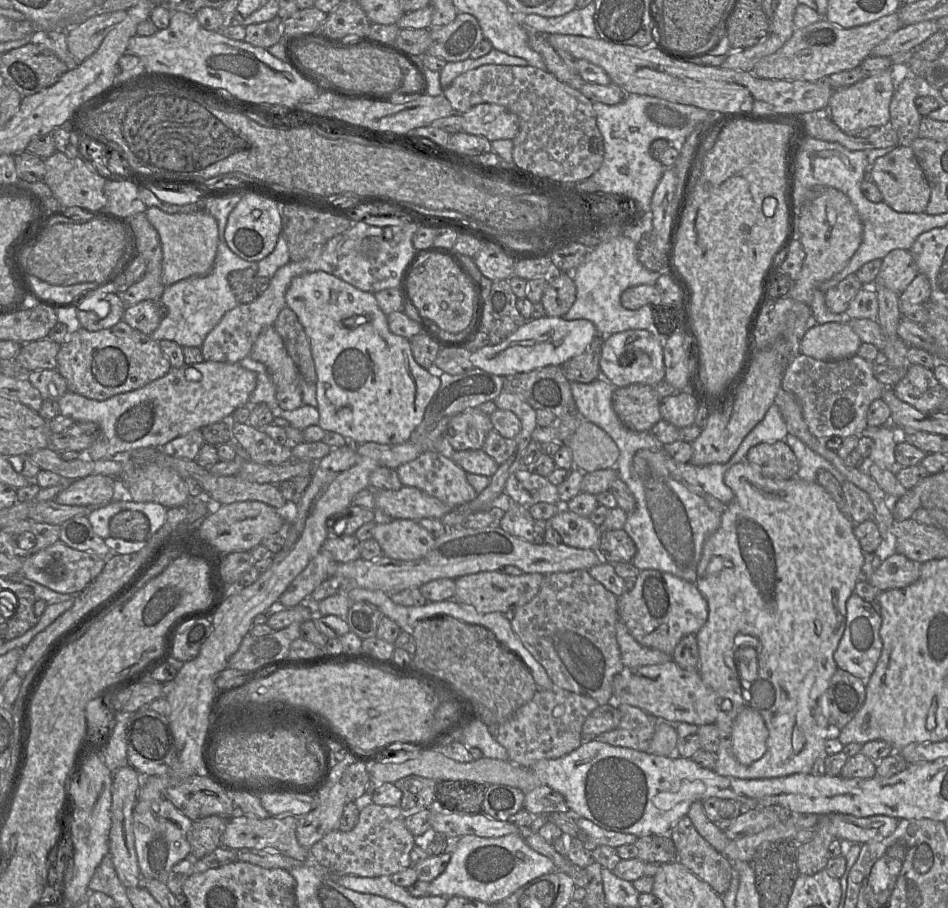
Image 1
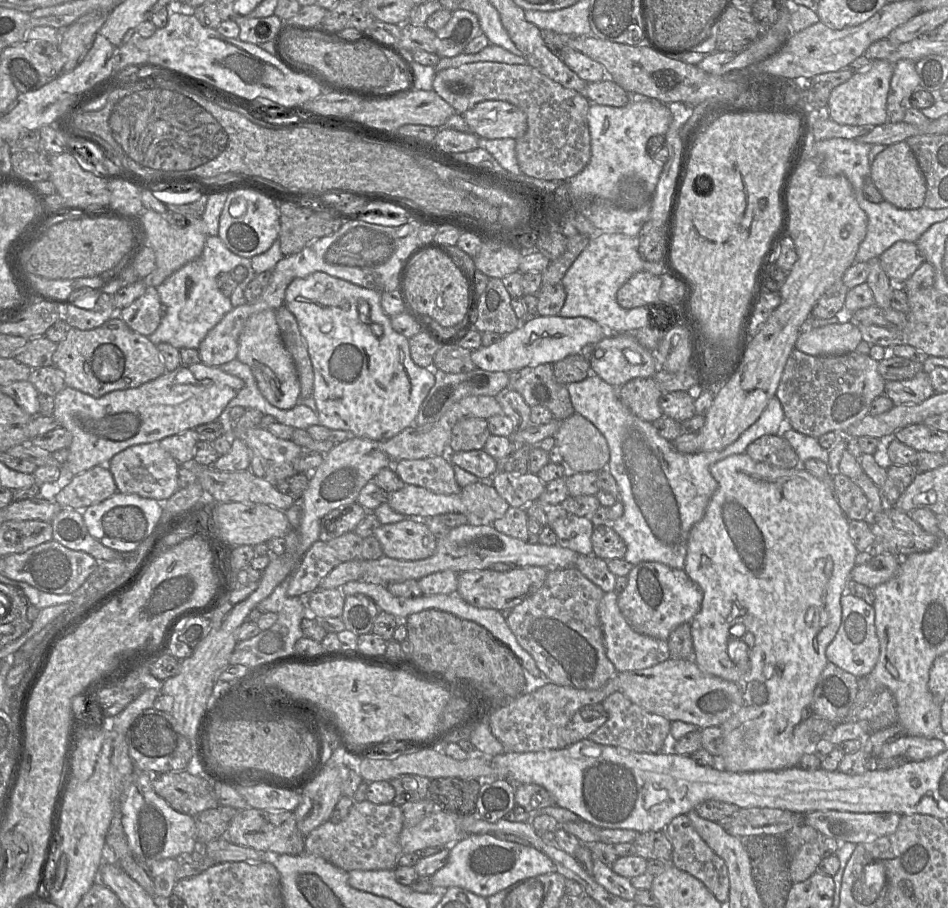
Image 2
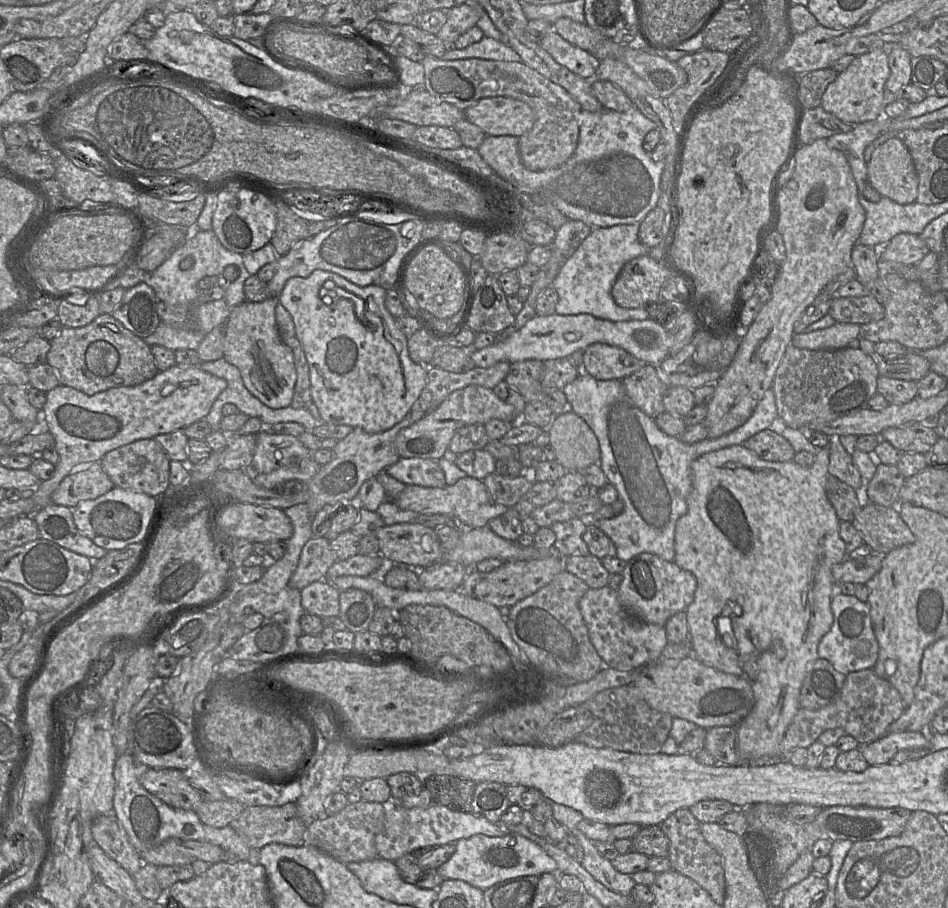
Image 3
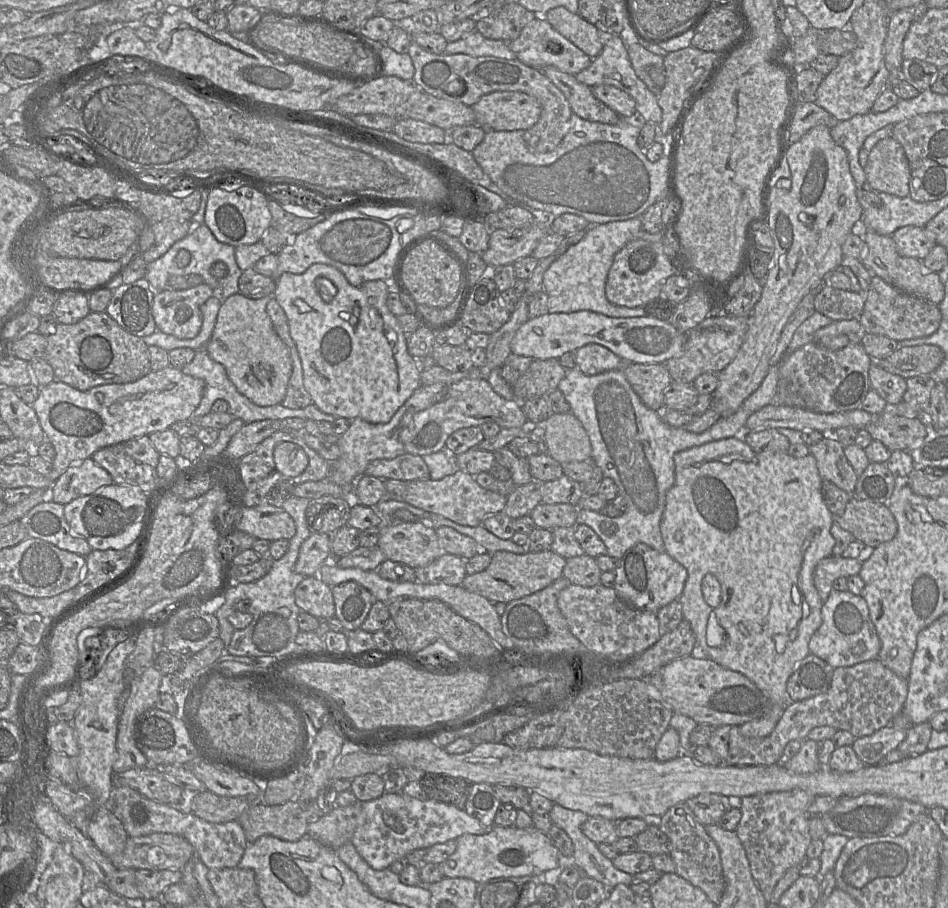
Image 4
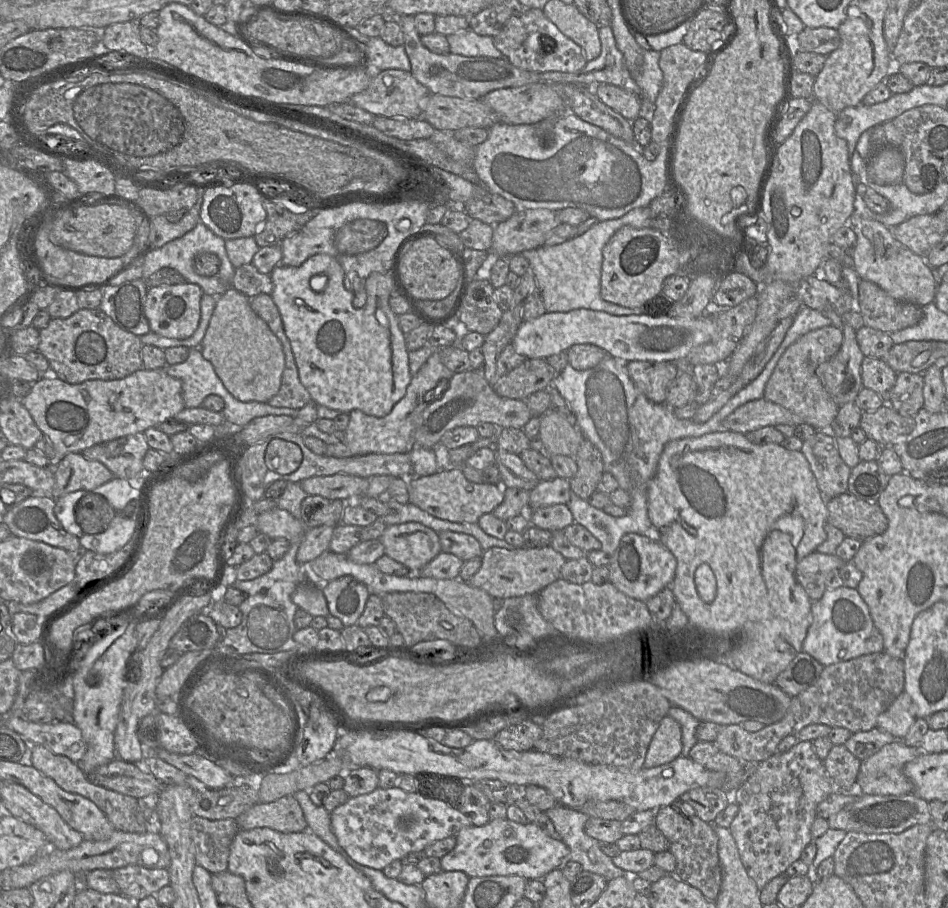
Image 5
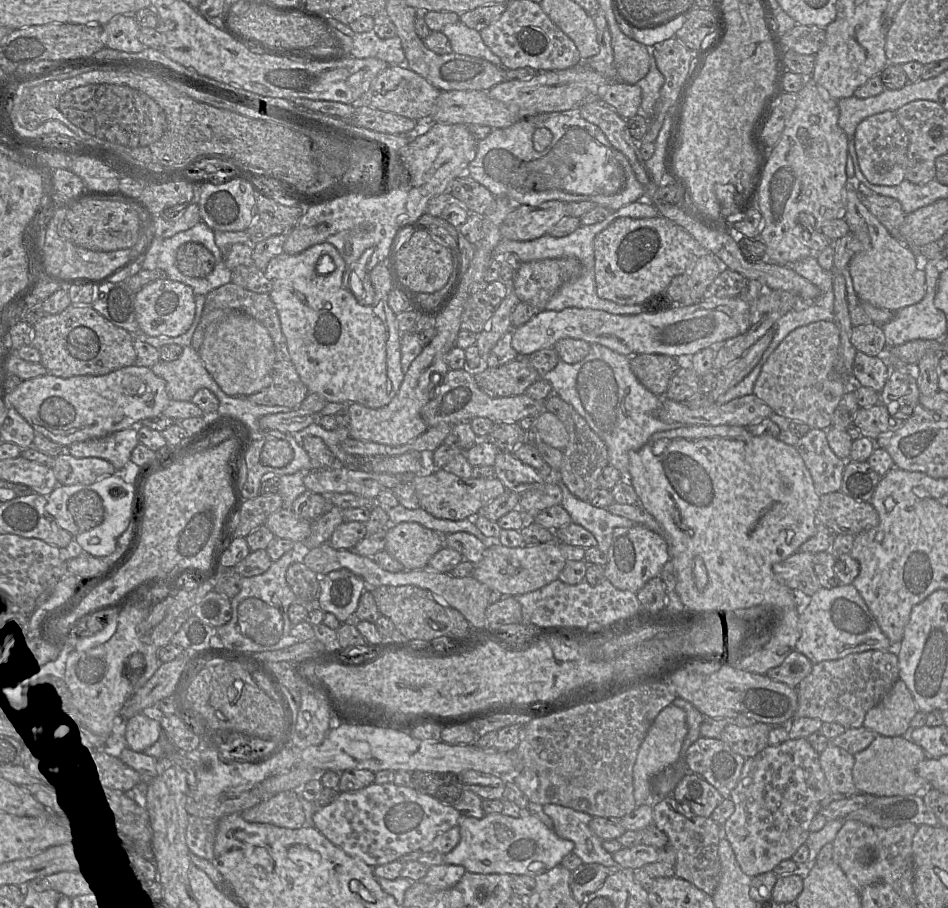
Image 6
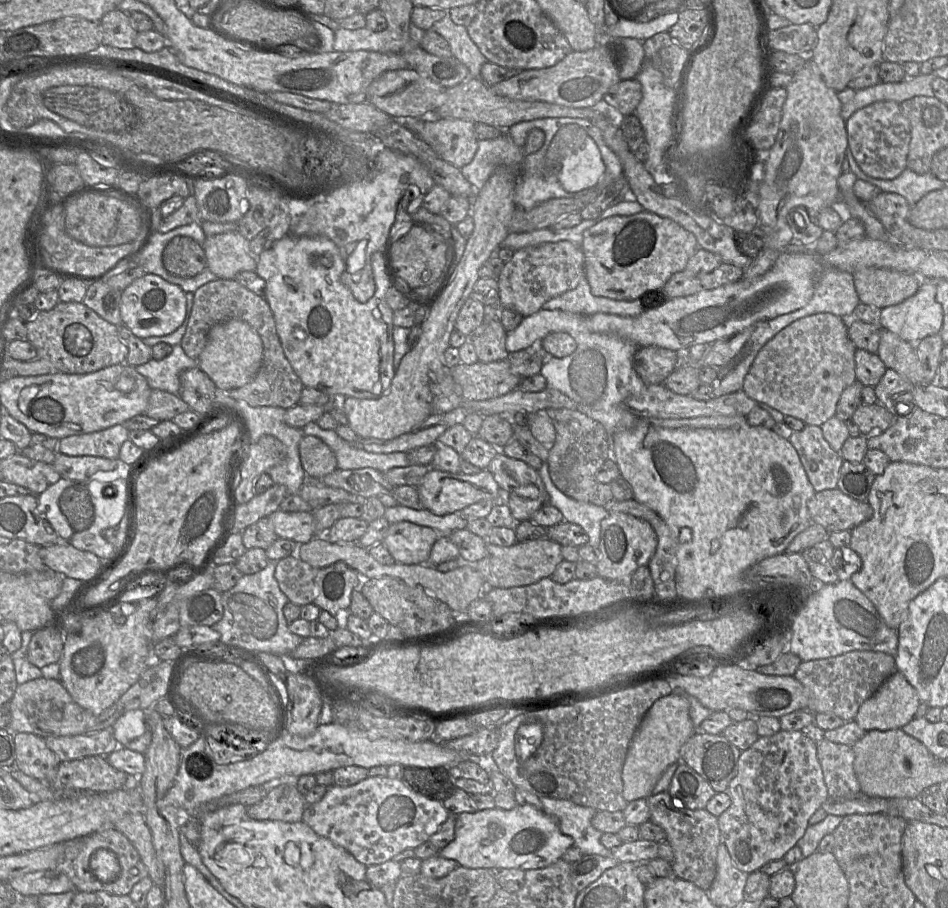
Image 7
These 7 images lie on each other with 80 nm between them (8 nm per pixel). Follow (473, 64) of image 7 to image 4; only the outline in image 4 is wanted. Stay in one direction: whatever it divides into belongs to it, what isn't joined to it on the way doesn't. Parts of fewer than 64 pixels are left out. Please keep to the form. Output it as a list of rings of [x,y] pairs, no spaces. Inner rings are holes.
[[[478,31],[459,40],[448,42],[446,54],[466,54],[472,57],[494,56],[503,59],[517,59],[507,42],[484,37]]]

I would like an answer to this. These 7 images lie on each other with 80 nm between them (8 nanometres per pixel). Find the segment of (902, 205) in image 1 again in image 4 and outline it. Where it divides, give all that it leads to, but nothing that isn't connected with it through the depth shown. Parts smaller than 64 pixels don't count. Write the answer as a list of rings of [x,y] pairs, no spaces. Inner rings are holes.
[[[894,138],[879,141],[871,149],[864,167],[874,191],[897,197],[910,195],[910,165],[902,145]]]

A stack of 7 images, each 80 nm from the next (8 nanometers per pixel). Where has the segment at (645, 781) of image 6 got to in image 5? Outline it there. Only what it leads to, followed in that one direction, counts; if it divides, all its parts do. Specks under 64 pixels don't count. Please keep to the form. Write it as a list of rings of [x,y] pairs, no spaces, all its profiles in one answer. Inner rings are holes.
[[[666,715],[649,744],[643,767],[653,768],[668,764],[681,755],[681,750],[681,726],[670,715]]]

